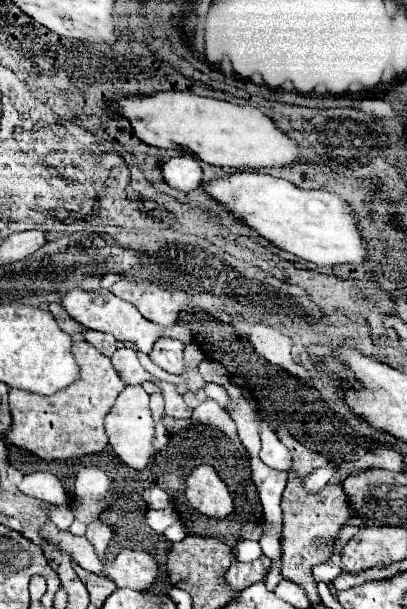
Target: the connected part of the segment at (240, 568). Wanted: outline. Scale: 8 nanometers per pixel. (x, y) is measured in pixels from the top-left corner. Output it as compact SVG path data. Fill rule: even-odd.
M259 557L257 561L251 563L241 563L235 561L223 575L223 581L229 585L229 589L233 591L243 591L253 583L259 581L267 581L267 573L271 567L271 559L269 557Z

